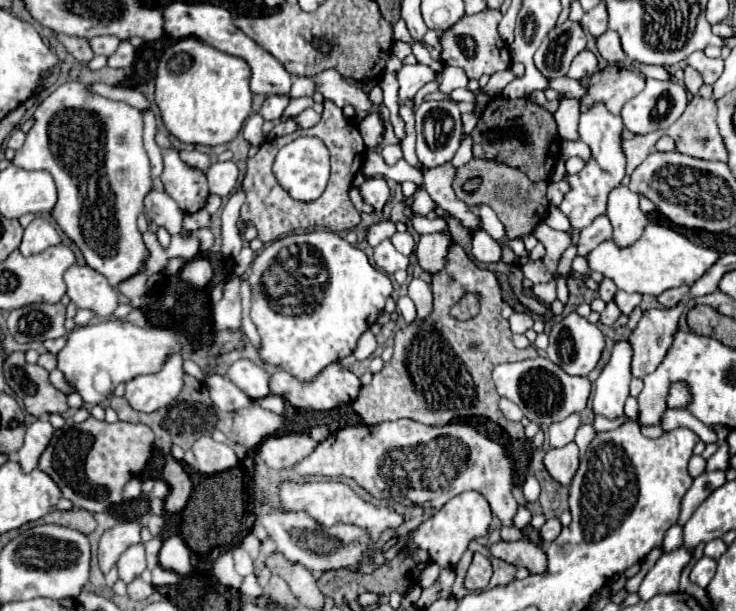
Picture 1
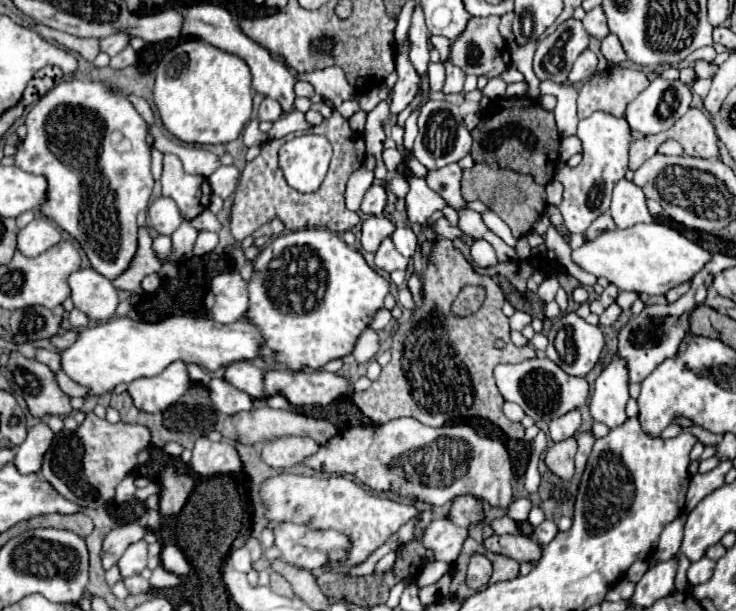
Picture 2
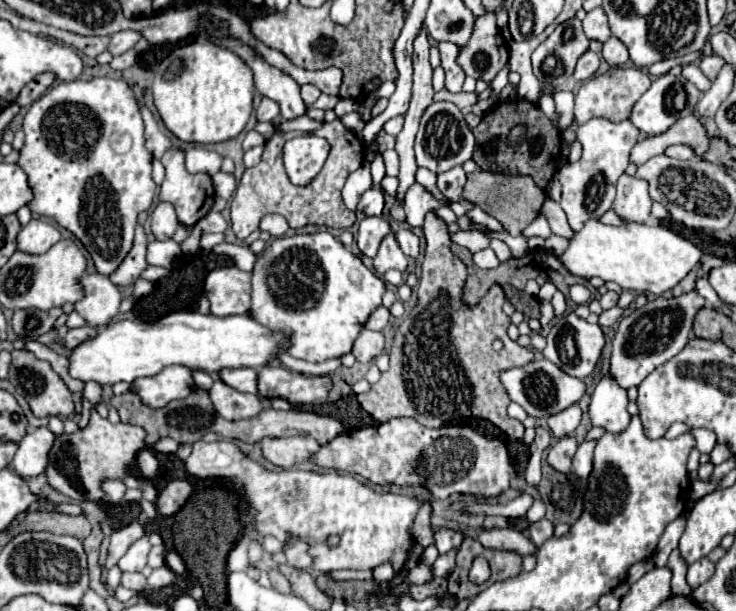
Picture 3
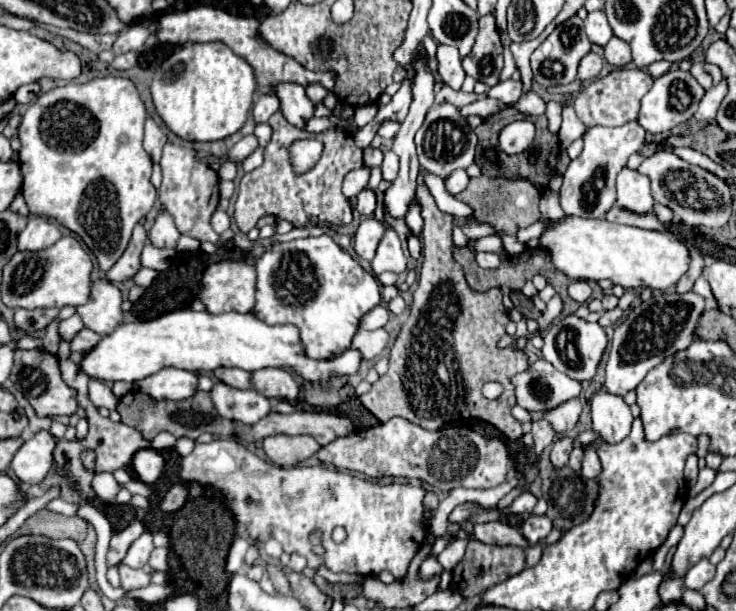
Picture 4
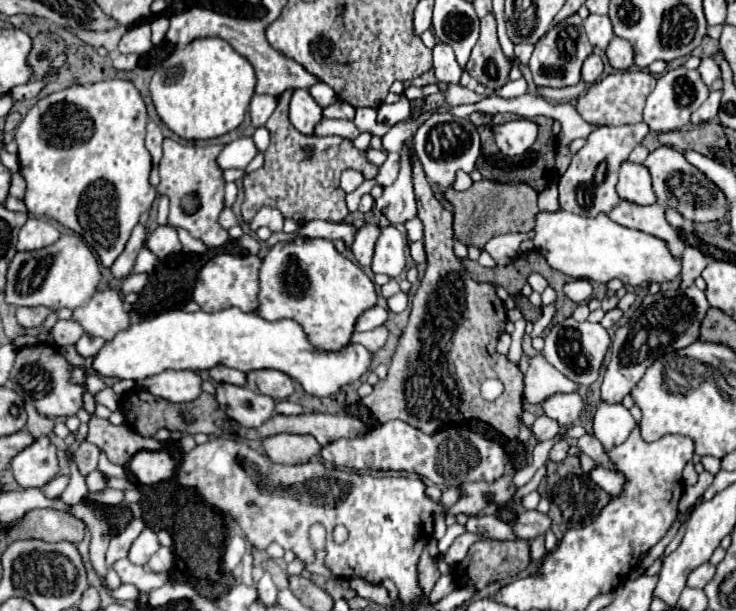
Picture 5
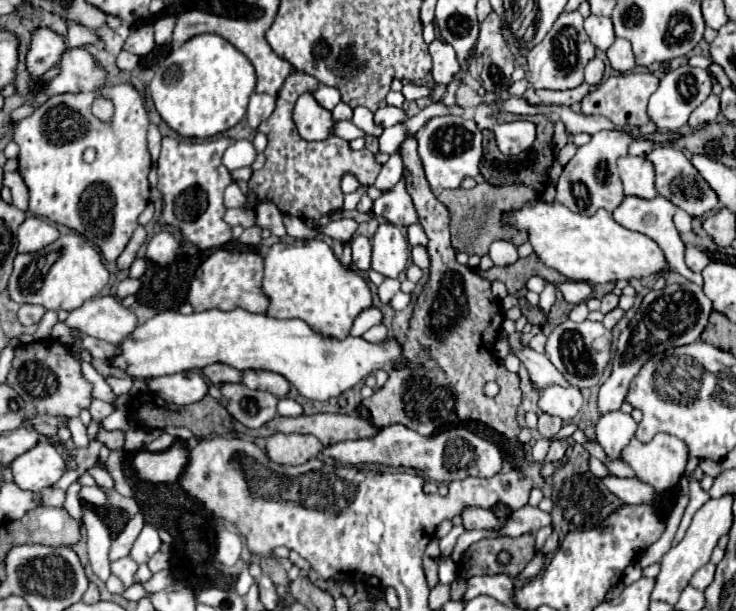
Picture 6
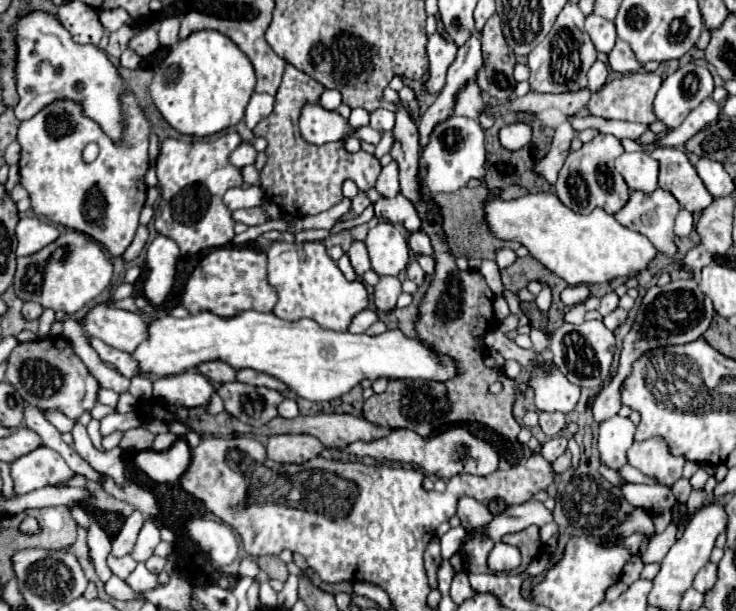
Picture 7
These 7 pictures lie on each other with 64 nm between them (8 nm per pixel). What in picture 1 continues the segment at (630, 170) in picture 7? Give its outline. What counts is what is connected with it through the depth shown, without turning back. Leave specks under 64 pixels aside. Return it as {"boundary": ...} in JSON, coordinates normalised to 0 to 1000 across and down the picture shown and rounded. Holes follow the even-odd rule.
{"boundary":[[[840,304],[829,314],[823,354],[832,363],[837,403],[859,403],[880,367],[880,354],[867,337],[867,324],[870,321],[851,304]]]}

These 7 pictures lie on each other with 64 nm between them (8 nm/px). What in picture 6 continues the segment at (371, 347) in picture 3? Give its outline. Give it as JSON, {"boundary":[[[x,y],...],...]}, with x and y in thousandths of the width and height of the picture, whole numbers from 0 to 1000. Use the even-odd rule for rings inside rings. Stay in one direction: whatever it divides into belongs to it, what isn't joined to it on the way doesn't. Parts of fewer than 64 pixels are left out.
{"boundary":[[[522,530],[505,534],[500,543],[495,543],[492,553],[495,553],[497,560],[522,560],[522,553],[524,553],[524,534],[522,534]]]}

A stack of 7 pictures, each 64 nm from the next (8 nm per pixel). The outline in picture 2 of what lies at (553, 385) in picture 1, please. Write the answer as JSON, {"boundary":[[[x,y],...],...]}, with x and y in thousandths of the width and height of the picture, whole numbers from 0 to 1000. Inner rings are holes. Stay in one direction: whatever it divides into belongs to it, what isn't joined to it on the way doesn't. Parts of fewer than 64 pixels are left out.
{"boundary":[[[723,586],[704,596],[677,596],[671,606],[671,622],[679,645],[690,655],[704,661],[715,681],[726,691],[747,691],[750,684],[761,684],[774,671],[791,668],[799,651],[799,625],[796,619],[783,619],[769,612],[761,599],[755,599],[745,586]]]}

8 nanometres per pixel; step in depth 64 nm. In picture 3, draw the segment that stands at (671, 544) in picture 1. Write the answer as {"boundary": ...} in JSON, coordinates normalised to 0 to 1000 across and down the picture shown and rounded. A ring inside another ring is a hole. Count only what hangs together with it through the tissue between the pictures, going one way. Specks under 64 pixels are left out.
{"boundary":[[[929,845],[918,848],[916,854],[910,854],[910,858],[905,861],[902,874],[897,877],[894,897],[891,897],[889,910],[886,910],[886,917],[889,917],[891,926],[905,926],[905,923],[908,923],[908,910],[910,910],[910,903],[913,903],[916,897],[921,897],[921,887],[924,887],[924,881],[927,881],[929,861],[932,861]]]}

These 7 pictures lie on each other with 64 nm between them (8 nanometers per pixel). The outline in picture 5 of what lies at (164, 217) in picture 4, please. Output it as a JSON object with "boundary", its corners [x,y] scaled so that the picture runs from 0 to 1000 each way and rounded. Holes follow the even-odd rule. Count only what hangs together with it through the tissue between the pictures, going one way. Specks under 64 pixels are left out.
{"boundary":[[[223,367],[215,370],[198,393],[198,403],[215,419],[215,422],[226,422],[231,416],[242,416],[247,412],[247,399],[242,393],[242,380],[236,370]]]}

